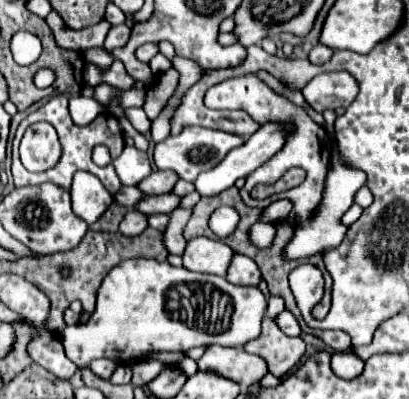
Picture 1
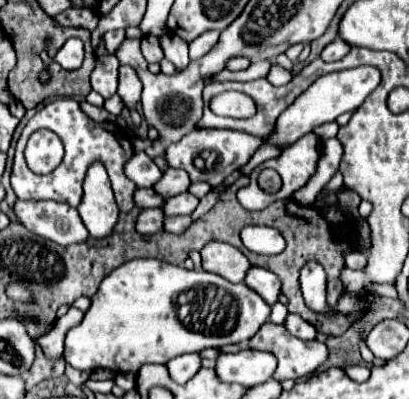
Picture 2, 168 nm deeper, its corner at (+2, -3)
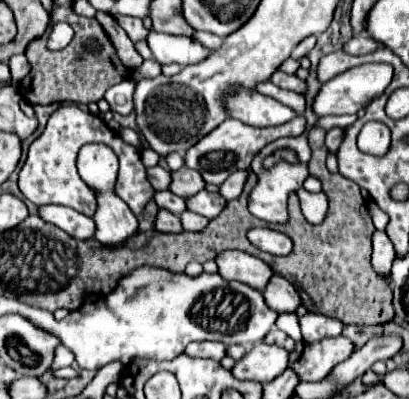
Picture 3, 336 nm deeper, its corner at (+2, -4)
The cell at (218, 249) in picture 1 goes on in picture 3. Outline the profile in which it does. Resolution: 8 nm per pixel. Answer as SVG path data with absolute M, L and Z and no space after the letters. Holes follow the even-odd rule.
M240 250L222 252L222 256L216 258L216 264L220 268L222 278L238 280L242 284L254 286L256 290L264 290L274 276L274 270L266 262Z

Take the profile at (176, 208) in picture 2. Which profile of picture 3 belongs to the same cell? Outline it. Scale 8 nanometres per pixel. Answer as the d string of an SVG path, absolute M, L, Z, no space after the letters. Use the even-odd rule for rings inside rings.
M202 190L198 192L198 196L188 198L188 210L198 212L206 218L216 218L226 208L226 204L228 202L220 192L208 192L208 190Z

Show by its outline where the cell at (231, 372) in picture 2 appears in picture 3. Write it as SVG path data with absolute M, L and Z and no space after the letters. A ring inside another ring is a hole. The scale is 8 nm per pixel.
M258 342L240 362L236 362L232 374L240 380L270 382L288 368L288 356L288 350L282 346Z

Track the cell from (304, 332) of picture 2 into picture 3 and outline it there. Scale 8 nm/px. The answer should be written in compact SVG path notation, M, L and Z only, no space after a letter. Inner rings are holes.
M310 312L310 314L300 318L300 328L302 328L302 336L304 336L306 342L316 342L316 340L322 340L322 338L340 336L342 330L346 328L346 324L338 318Z

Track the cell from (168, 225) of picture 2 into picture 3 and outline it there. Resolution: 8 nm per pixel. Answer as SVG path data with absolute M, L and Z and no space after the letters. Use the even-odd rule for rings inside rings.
M186 210L186 212L182 212L182 226L184 226L184 230L190 230L190 232L200 232L200 230L204 230L206 226L208 226L208 218L204 218L204 216L200 216L200 214L196 214L196 212L190 212L190 210Z

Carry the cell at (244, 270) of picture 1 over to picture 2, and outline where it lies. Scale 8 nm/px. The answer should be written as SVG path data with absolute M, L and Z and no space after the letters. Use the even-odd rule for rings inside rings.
M250 267L244 277L244 283L250 289L254 289L268 305L274 305L278 301L280 279L272 271L262 269L262 267Z

